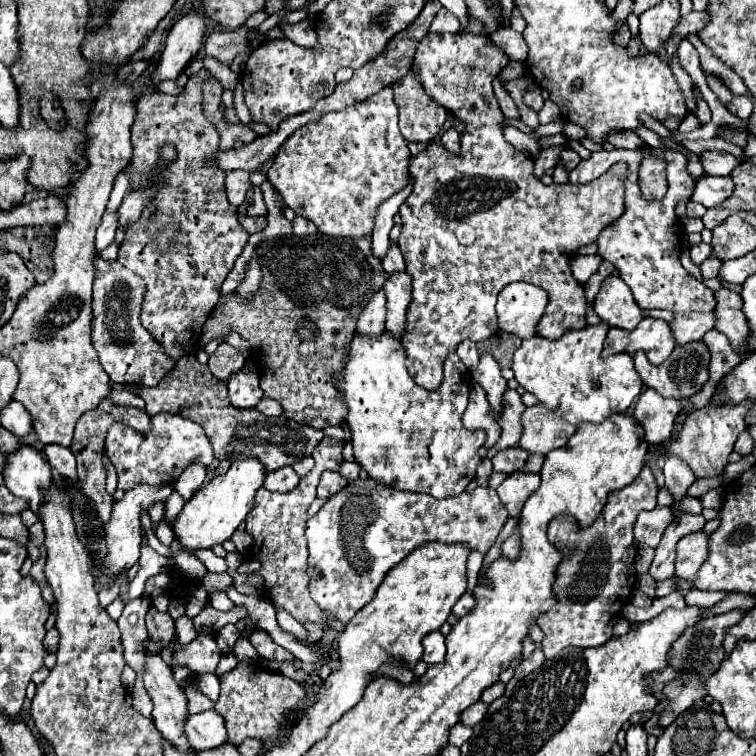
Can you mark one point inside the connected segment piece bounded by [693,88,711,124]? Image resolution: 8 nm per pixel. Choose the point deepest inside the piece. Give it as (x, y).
(703, 113)

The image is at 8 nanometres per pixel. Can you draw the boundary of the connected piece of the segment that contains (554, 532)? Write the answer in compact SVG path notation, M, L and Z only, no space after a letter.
M643 466L631 484L609 494L605 508L589 528L579 528L571 514L557 516L549 522L549 542L563 554L563 560L555 572L553 584L557 604L537 618L537 624L545 634L545 658L555 658L567 646L597 648L613 636L611 620L631 598L637 580L633 524L639 512L657 506L657 492L659 486L655 484L651 468Z

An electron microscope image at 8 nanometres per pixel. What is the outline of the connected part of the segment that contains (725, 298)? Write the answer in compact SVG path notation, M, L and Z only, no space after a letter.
M719 288L719 290L715 290L715 300L717 300L717 306L715 306L715 316L717 316L715 328L719 332L723 332L729 338L733 350L745 358L747 352L743 352L741 348L747 342L749 328L747 328L745 316L739 312L741 296L737 292L729 290L729 288Z

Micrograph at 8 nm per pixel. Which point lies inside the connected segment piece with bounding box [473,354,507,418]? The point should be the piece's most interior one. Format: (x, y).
(487, 374)

